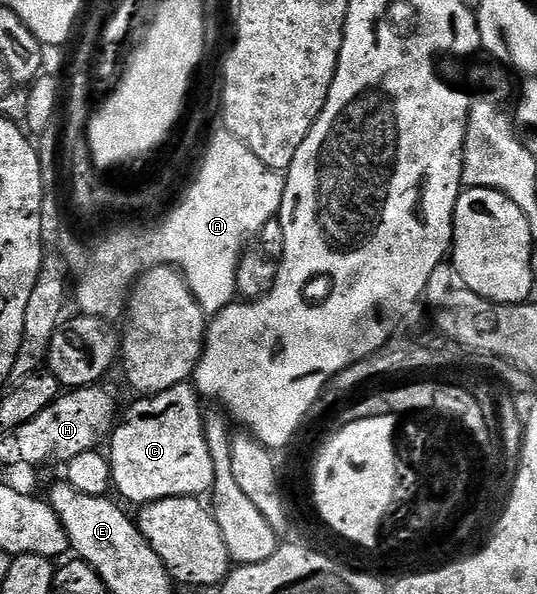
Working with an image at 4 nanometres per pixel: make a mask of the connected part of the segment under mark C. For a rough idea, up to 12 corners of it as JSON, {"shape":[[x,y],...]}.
{"shape":[[147,394],[108,439],[117,497],[209,495],[204,402]]}

